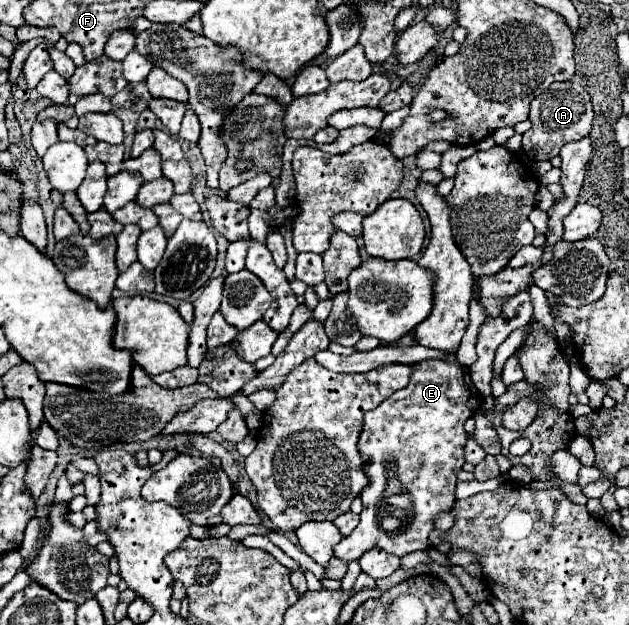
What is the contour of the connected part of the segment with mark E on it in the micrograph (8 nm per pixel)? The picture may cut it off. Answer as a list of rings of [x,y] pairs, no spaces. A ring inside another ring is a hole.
[[[421,361],[415,365],[411,381],[407,387],[397,389],[389,399],[385,399],[377,409],[365,413],[363,431],[359,435],[359,453],[363,459],[363,471],[369,479],[369,485],[361,491],[363,511],[361,521],[353,529],[351,535],[343,537],[335,545],[335,557],[341,557],[343,561],[359,559],[363,553],[367,553],[373,547],[381,547],[387,553],[405,555],[411,551],[427,549],[427,537],[433,531],[433,517],[437,513],[447,513],[455,503],[455,485],[457,485],[457,473],[461,471],[465,457],[463,449],[467,443],[467,433],[463,429],[463,423],[473,415],[473,411],[481,405],[481,395],[475,391],[475,387],[469,381],[467,369],[461,363],[445,363],[445,361]],[[395,517],[393,529],[387,529],[383,525],[383,519]]]

